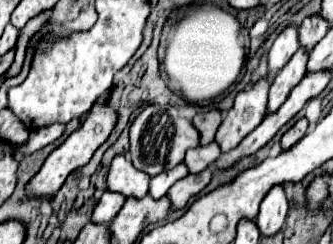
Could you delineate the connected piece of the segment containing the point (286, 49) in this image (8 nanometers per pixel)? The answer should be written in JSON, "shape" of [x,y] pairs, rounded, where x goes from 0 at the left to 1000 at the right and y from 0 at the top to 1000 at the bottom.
{"shape":[[[862,102],[808,201],[808,291],[832,299],[898,201],[898,111]]]}

